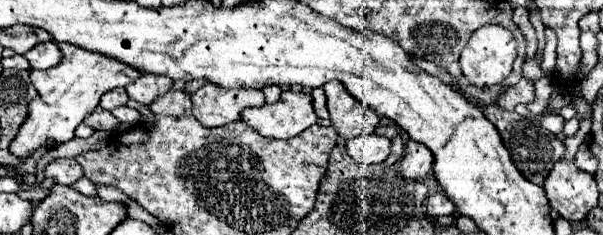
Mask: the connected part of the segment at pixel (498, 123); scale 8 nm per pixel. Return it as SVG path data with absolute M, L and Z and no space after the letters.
M490 106L484 110L484 116L496 126L496 130L500 132L502 136L502 142L504 146L510 150L510 156L516 164L516 168L534 184L542 186L544 178L548 176L548 172L552 170L552 166L564 156L566 152L566 146L562 140L558 140L554 134L550 134L548 130L544 130L540 126L540 118L534 116L534 118L524 118L516 112L508 112L508 110L502 110L500 106Z

